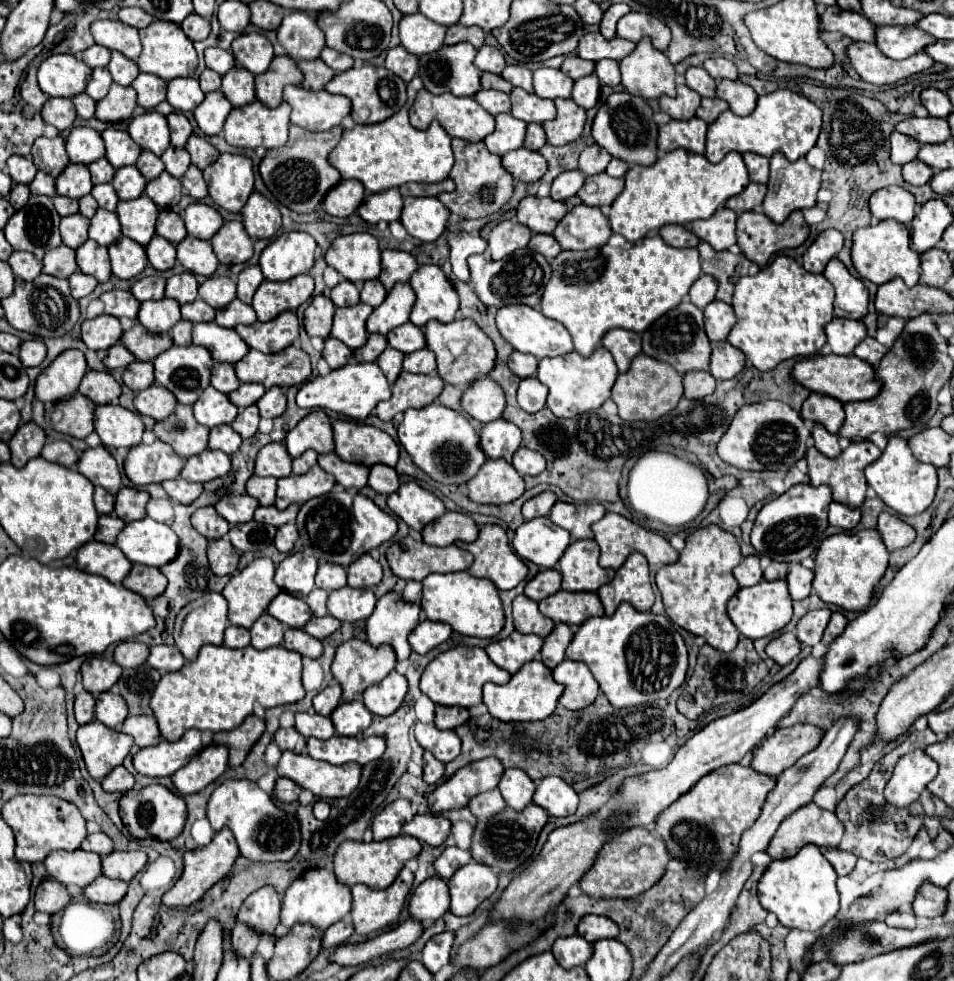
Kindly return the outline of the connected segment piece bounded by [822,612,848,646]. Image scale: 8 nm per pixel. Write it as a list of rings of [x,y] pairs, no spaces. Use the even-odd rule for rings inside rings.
[[[834,612],[834,614],[832,614],[832,618],[830,618],[830,622],[828,622],[828,626],[826,626],[826,632],[824,632],[822,642],[828,646],[834,638],[838,638],[838,636],[844,632],[846,624],[848,624],[848,620],[844,618],[844,614]]]

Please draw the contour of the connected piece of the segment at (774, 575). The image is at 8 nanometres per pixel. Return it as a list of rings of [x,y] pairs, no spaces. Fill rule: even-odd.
[[[770,562],[770,566],[764,570],[764,580],[784,580],[788,574],[786,562]]]

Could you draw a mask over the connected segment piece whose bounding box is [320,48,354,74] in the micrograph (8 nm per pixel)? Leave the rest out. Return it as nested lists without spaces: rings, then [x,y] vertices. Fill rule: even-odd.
[[[324,48],[322,54],[320,54],[320,58],[322,58],[336,74],[352,68],[352,64],[354,64],[354,60],[352,60],[348,54],[340,54],[340,52],[332,50],[332,48]]]

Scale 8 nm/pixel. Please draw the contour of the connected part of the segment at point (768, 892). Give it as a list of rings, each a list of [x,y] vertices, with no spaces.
[[[808,844],[796,856],[788,860],[774,860],[764,872],[758,884],[760,904],[774,912],[782,926],[798,928],[808,932],[818,932],[838,914],[838,890],[836,890],[836,872],[832,864],[822,856],[818,846]]]

